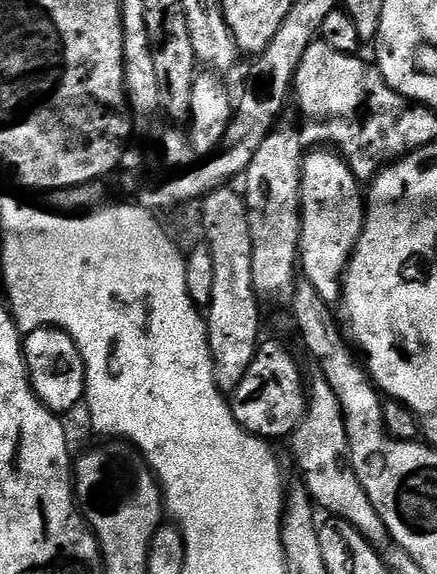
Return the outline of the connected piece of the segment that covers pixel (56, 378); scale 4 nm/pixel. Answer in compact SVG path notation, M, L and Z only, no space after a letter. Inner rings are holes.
M57 328L32 330L25 335L22 351L26 357L26 371L30 373L30 387L49 410L59 416L83 401L86 392L86 365L76 344Z

